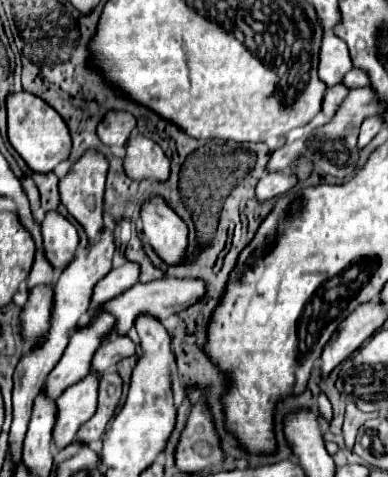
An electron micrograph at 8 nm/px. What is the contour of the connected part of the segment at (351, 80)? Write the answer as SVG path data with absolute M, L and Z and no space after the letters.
M352 69L352 71L346 73L342 85L348 87L348 89L354 89L354 87L366 87L366 85L368 85L368 75L366 75L364 71L360 71L360 69Z

